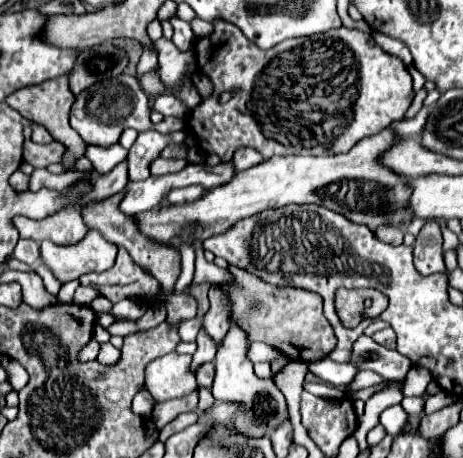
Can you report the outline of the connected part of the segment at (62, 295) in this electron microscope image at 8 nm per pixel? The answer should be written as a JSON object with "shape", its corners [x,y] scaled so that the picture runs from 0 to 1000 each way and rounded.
{"shape":[[[158,611],[158,616],[145,616],[140,624],[132,624],[132,633],[123,642],[123,659],[158,664],[158,638],[162,638],[166,624],[171,624],[171,611]]]}

